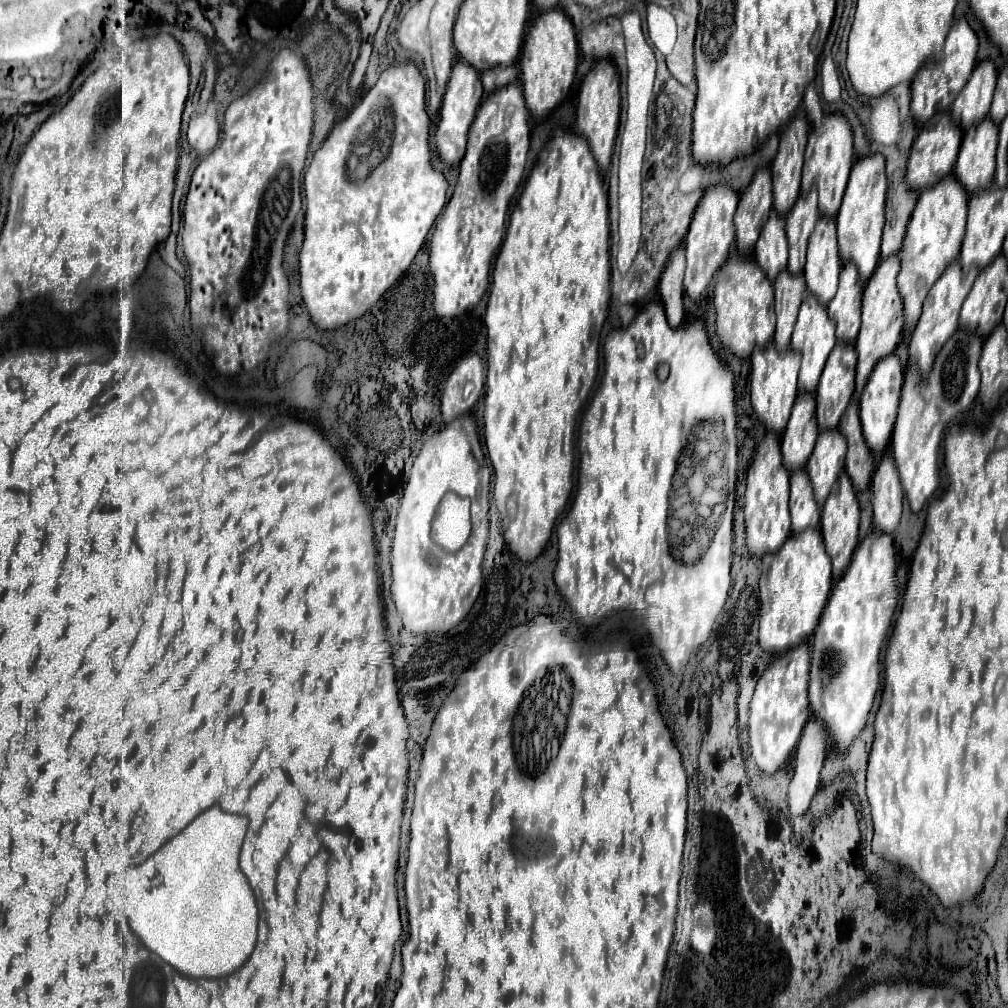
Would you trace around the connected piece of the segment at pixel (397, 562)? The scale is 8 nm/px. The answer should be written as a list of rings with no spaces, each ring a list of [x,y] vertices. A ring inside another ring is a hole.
[[[467,414],[455,418],[455,422],[435,432],[415,458],[403,490],[391,546],[391,590],[397,612],[401,614],[407,630],[415,634],[447,632],[467,616],[477,600],[483,586],[481,562],[489,534],[489,478],[491,472],[483,458],[477,424]],[[447,492],[455,492],[461,498],[471,498],[473,502],[471,538],[457,554],[443,554],[437,546],[433,546],[429,536],[435,510]]]

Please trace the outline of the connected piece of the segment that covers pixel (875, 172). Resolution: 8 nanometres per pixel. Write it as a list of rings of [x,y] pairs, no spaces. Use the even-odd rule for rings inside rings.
[[[881,154],[857,158],[851,168],[847,190],[835,216],[837,234],[839,234],[839,254],[841,260],[849,260],[857,266],[859,276],[863,282],[869,280],[877,262],[879,262],[879,244],[881,244],[881,230],[885,224],[885,192],[887,192],[887,178],[885,178],[885,158]]]

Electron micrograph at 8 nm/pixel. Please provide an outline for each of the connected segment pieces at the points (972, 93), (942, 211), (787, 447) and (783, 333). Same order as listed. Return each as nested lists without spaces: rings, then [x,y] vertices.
[[[983,60],[975,66],[975,74],[971,74],[971,80],[967,80],[967,86],[963,86],[963,94],[955,98],[951,108],[951,114],[961,128],[969,128],[973,122],[987,116],[995,92],[995,80],[997,68],[991,60]]]
[[[949,174],[939,182],[939,186],[931,186],[931,190],[923,190],[919,194],[917,206],[911,214],[911,220],[907,224],[907,234],[903,242],[903,266],[897,278],[899,294],[903,298],[903,312],[905,312],[905,336],[909,338],[919,316],[921,316],[921,304],[929,292],[929,288],[935,284],[935,280],[943,274],[949,262],[953,262],[959,256],[961,240],[965,234],[965,220],[967,220],[967,202],[969,194],[959,186],[959,180]]]
[[[799,394],[787,422],[787,430],[781,434],[783,464],[793,472],[807,464],[819,428],[815,422],[815,394]]]
[[[783,270],[783,274],[775,278],[773,288],[775,288],[775,314],[777,314],[777,328],[773,342],[777,344],[779,350],[787,350],[793,324],[807,286],[803,274],[789,274],[789,270]]]

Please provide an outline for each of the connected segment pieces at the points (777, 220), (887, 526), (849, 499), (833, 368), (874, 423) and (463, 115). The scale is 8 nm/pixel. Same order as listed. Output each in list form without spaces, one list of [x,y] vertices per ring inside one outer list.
[[[771,210],[767,226],[763,226],[763,232],[759,234],[759,242],[755,244],[755,260],[769,280],[773,280],[777,272],[787,266],[785,218],[777,210]]]
[[[885,452],[871,480],[873,490],[873,526],[883,534],[895,534],[901,518],[903,488],[899,482],[895,460]]]
[[[843,472],[843,474],[839,474],[839,482],[835,482],[835,486],[831,488],[831,494],[827,496],[827,502],[823,504],[823,510],[821,510],[821,534],[823,534],[827,554],[831,556],[835,580],[843,574],[843,570],[847,568],[847,564],[851,560],[851,554],[859,540],[857,530],[859,530],[859,504],[857,504],[851,480]]]
[[[843,344],[839,360],[827,360],[817,386],[817,422],[819,428],[837,428],[851,394],[855,390],[857,354],[851,344]]]
[[[895,354],[879,360],[861,392],[859,400],[859,418],[863,426],[863,436],[867,446],[871,446],[873,452],[883,452],[885,446],[889,444],[895,416],[897,416],[897,406],[899,406],[899,396],[901,396],[901,384],[903,384],[903,368],[901,362]]]
[[[455,62],[455,70],[451,70],[447,92],[439,110],[439,126],[435,132],[437,152],[445,164],[457,164],[463,158],[465,144],[467,144],[467,130],[471,128],[471,122],[475,120],[475,112],[481,98],[483,98],[483,84],[481,84],[479,72],[465,62]]]

